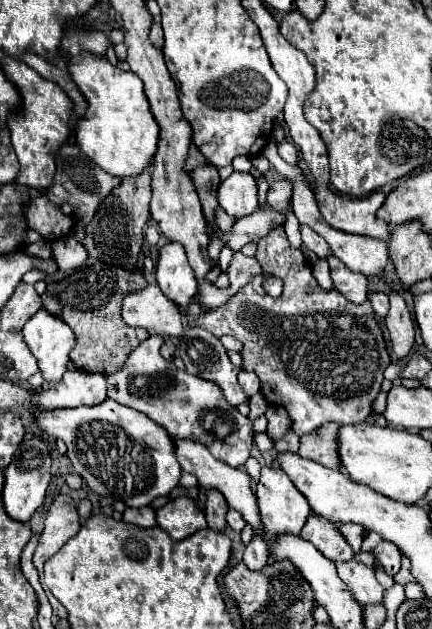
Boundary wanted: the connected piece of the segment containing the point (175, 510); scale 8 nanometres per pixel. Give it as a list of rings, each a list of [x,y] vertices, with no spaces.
[[[177,497],[165,507],[157,509],[157,523],[173,541],[181,541],[207,527],[203,509],[199,509],[189,497]]]

